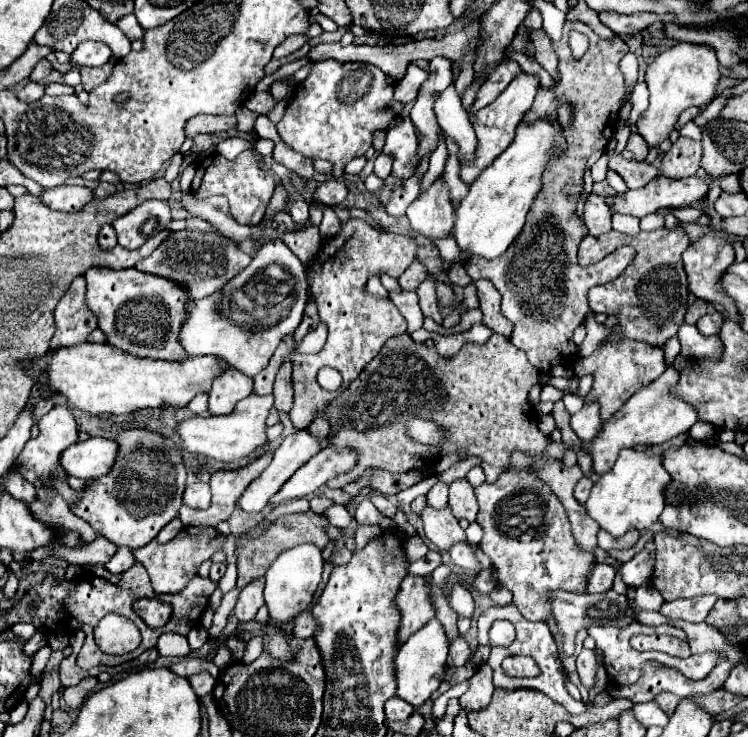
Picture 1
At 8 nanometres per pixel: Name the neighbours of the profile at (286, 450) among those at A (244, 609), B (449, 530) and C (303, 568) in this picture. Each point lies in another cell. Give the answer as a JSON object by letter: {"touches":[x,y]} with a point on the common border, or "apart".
{"A":"apart","B":"apart","C":"apart"}

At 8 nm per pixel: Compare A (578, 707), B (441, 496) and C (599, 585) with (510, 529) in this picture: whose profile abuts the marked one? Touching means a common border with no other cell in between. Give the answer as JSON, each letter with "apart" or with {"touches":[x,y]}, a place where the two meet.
{"A":{"touches":[524,615]},"B":"apart","C":{"touches":[588,577]}}

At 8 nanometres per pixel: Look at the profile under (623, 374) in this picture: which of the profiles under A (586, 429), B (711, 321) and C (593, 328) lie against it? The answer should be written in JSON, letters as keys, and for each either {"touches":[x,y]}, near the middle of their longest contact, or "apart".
{"A":{"touches":[599,407]},"B":"apart","C":{"touches":[592,351]}}

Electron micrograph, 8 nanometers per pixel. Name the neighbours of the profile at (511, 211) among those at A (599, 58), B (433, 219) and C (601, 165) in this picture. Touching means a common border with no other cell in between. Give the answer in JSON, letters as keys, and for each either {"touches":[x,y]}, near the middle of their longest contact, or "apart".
{"A":{"touches":[536,193]},"B":{"touches":[453,220]},"C":"apart"}

